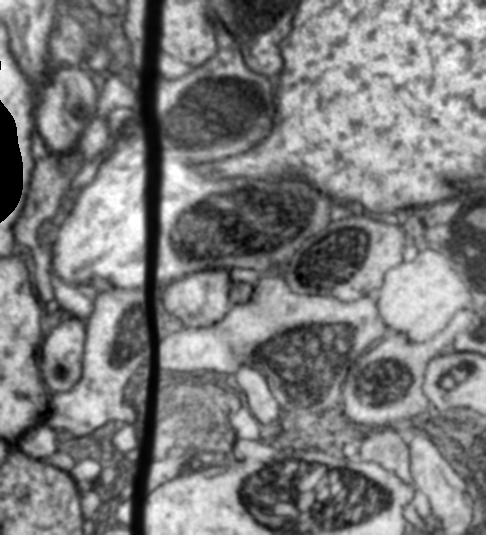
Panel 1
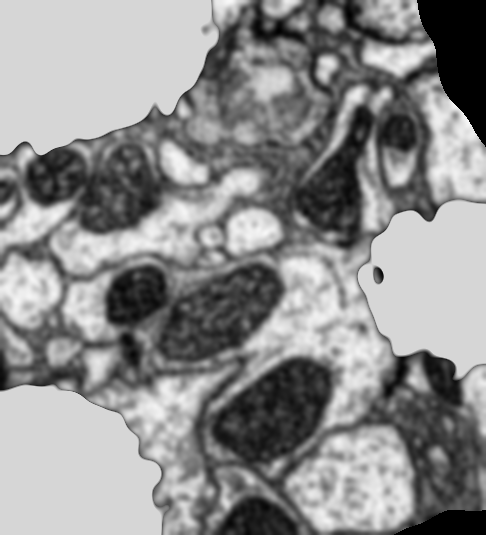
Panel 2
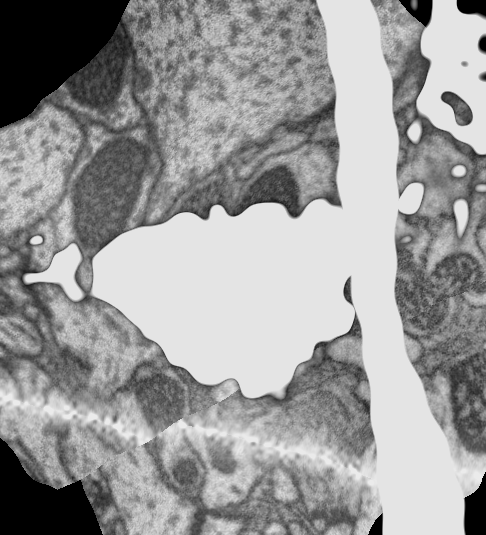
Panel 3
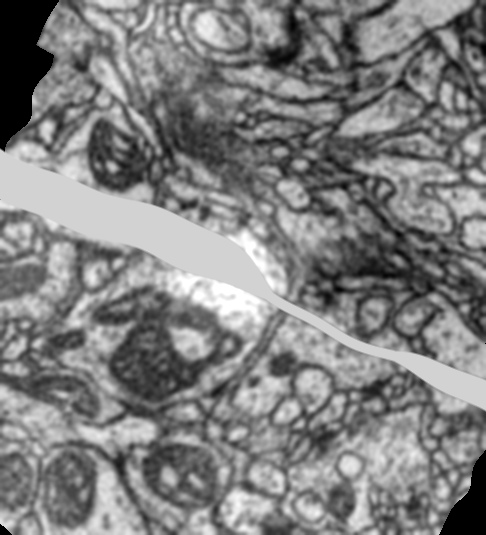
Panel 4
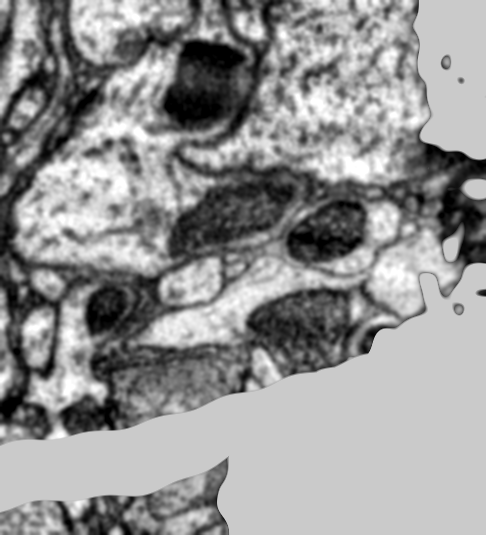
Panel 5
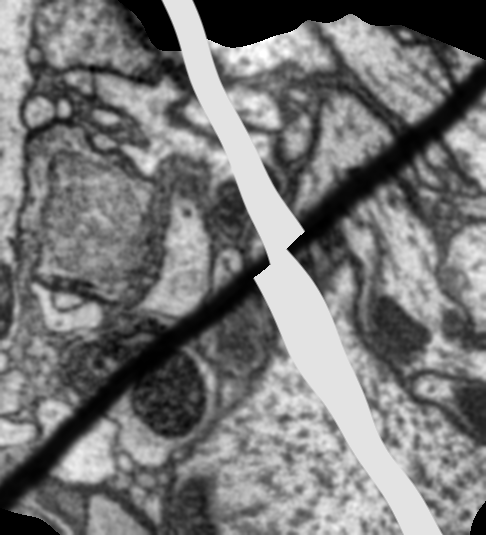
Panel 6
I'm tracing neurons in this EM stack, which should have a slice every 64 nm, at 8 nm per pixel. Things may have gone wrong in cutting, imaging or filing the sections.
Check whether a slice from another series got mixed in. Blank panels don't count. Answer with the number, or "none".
4

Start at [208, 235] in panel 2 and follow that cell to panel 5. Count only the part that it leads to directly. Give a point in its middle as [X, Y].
[234, 270]

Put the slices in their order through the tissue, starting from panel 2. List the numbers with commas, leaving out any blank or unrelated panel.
2, 3, 1, 5, 6

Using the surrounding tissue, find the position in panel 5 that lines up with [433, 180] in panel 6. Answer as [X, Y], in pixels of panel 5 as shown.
[57, 97]

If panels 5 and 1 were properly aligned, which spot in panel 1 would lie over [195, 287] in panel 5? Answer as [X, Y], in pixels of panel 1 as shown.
[198, 307]

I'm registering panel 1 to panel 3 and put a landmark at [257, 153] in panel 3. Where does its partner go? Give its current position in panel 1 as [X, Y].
[359, 203]

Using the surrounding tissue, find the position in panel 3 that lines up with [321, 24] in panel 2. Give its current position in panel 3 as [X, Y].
[304, 524]

